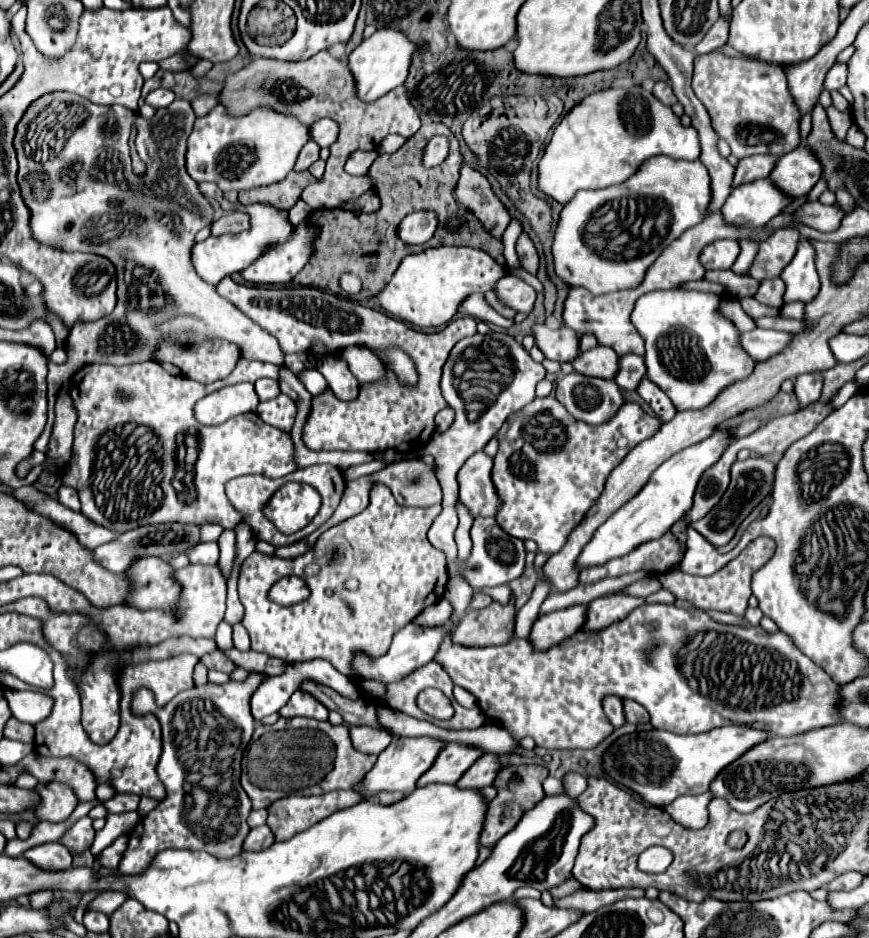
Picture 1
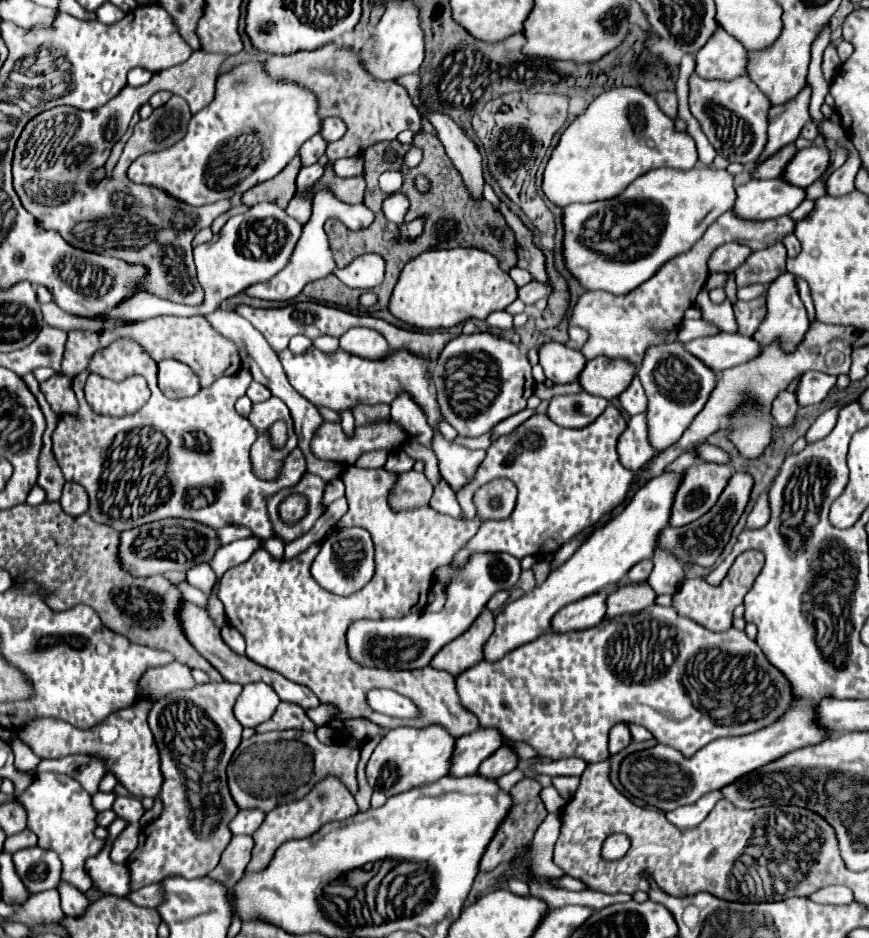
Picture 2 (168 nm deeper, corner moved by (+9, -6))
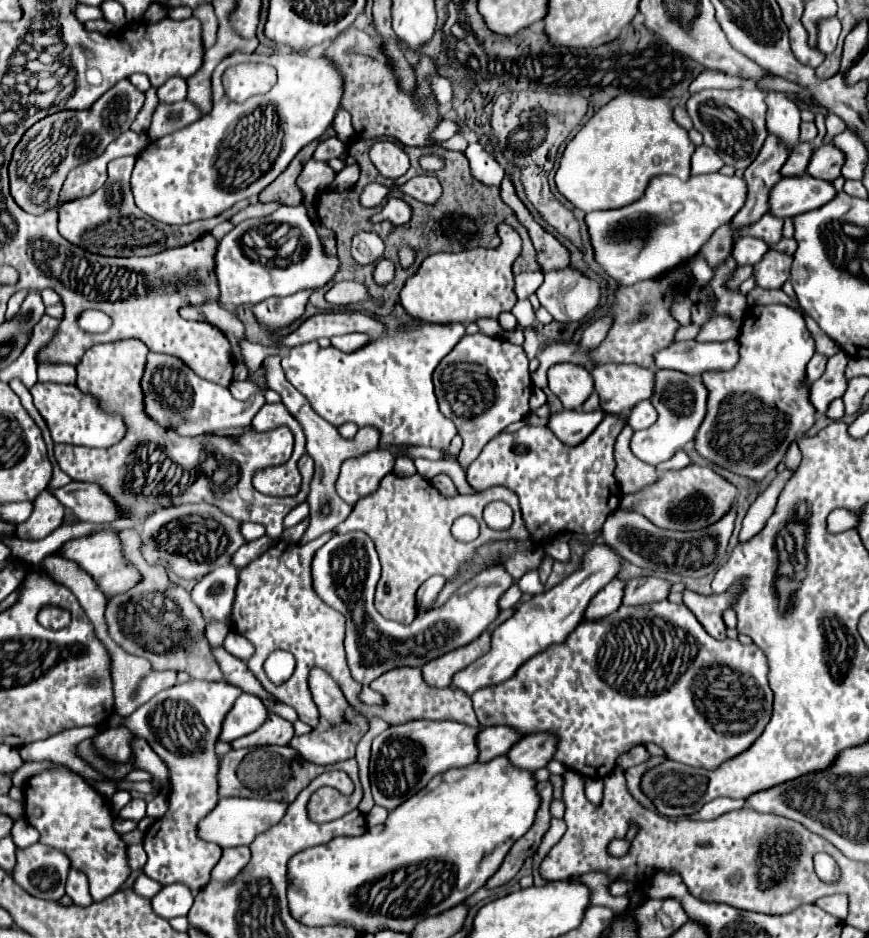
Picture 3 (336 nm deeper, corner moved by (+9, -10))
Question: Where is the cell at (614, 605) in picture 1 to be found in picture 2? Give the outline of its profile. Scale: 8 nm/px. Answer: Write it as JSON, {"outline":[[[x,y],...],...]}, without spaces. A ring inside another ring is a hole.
{"outline":[[[637,584],[637,586],[621,586],[615,592],[607,596],[607,612],[605,618],[631,614],[645,610],[655,600],[655,592],[649,584]]]}

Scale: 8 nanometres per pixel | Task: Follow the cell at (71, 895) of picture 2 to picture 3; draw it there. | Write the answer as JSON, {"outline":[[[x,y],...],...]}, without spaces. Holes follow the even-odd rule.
{"outline":[[[71,868],[69,878],[67,878],[67,894],[73,898],[75,904],[79,906],[89,906],[93,900],[89,896],[89,884],[87,884],[87,876],[83,872],[77,872],[75,868]]]}

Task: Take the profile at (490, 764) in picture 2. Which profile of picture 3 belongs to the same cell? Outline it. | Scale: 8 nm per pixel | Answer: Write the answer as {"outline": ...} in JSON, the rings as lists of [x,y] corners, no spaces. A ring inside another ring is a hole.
{"outline":[[[535,732],[535,736],[525,736],[509,750],[509,760],[525,770],[545,768],[555,754],[555,736],[547,736],[547,732]]]}

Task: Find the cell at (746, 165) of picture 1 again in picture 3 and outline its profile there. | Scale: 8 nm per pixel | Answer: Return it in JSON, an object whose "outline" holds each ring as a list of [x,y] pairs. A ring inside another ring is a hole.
{"outline":[[[803,142],[803,144],[797,144],[795,150],[789,154],[785,166],[781,168],[781,174],[783,176],[801,176],[805,170],[807,170],[807,164],[811,160],[811,154],[813,154],[815,146],[811,142]]]}

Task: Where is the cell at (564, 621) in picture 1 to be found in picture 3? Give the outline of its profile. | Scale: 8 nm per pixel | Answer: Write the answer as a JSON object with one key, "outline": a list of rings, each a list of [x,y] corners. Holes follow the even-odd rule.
{"outline":[[[621,578],[607,584],[607,588],[603,588],[603,592],[597,592],[593,596],[591,604],[585,610],[585,618],[595,620],[595,618],[605,618],[607,614],[615,612],[621,606],[623,590],[625,590],[625,580],[621,580]]]}

